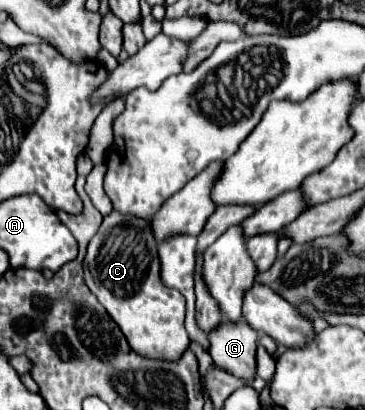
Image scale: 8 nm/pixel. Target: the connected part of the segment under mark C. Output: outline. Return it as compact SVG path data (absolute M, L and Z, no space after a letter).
M111 211L103 217L97 235L87 247L87 257L83 261L85 283L119 325L135 353L161 361L175 361L191 343L183 325L185 297L181 297L177 289L169 289L161 283L157 261L157 243L149 221Z

